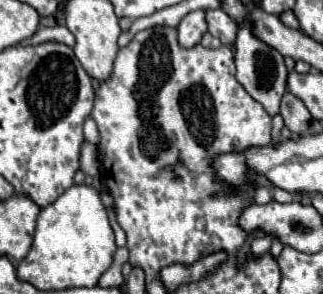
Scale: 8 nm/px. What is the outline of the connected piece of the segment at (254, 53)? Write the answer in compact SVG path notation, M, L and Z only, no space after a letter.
M248 26L240 28L238 36L236 36L236 70L238 70L236 78L244 86L244 90L256 102L260 102L270 116L276 116L278 106L280 106L280 98L286 92L288 72L286 72L286 66L284 66L284 58L278 50L262 44L258 38L254 38Z

